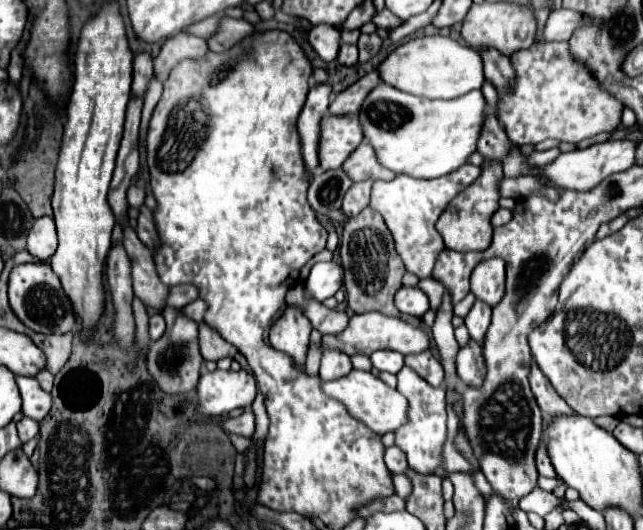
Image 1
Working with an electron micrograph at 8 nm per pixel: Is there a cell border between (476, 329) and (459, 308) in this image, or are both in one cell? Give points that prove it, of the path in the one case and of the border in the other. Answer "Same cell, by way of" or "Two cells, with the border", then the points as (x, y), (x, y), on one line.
Two cells, with the border (463, 318), (465, 318), (466, 315), (468, 315), (470, 309), (473, 307), (473, 304), (476, 300)

